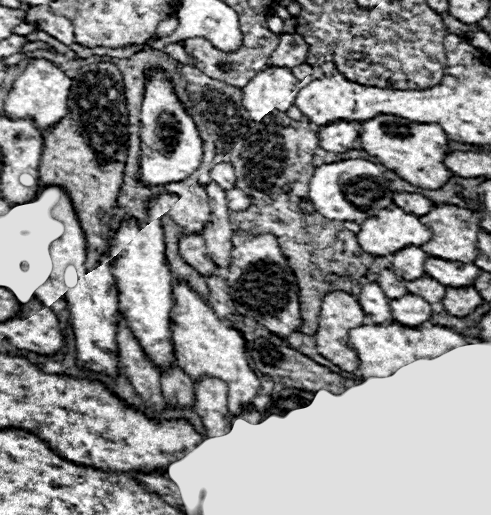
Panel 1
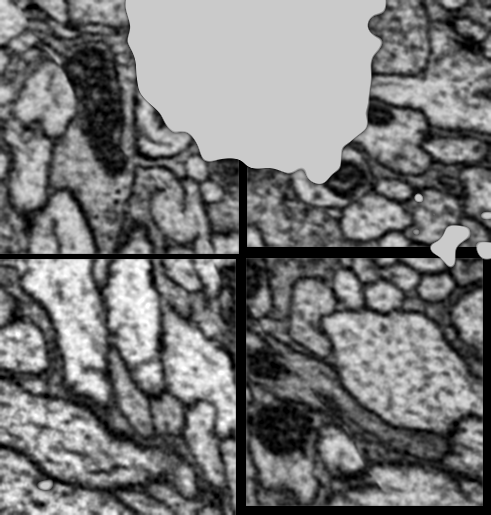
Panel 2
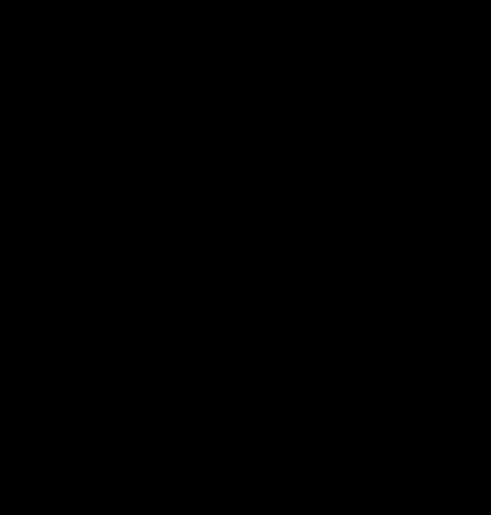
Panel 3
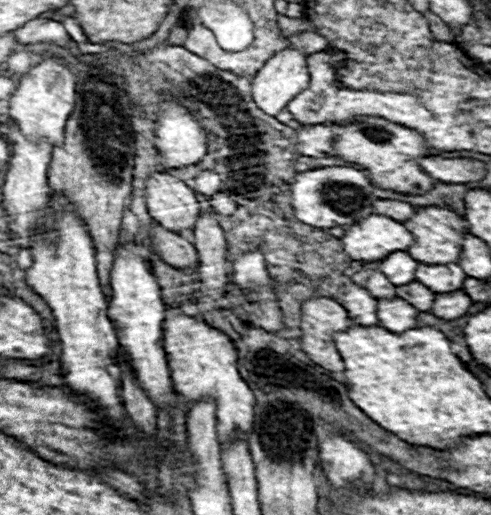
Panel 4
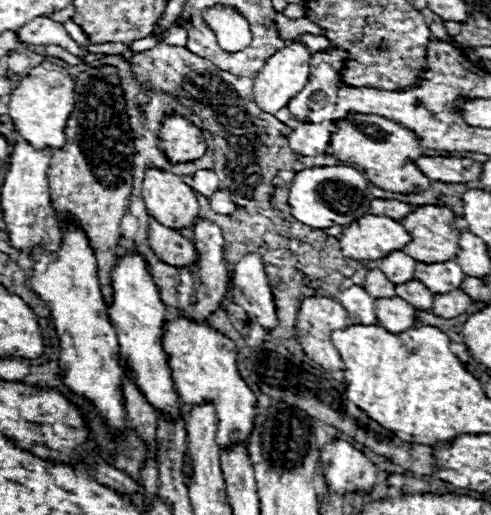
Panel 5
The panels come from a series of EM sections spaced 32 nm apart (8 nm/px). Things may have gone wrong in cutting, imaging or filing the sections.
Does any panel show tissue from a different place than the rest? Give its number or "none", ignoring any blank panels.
none

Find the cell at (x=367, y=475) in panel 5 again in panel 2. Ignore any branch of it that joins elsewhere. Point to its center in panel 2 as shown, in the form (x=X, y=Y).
(x=344, y=456)

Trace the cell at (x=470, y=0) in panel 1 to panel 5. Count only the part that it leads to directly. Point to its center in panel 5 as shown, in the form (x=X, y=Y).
(x=447, y=1)

